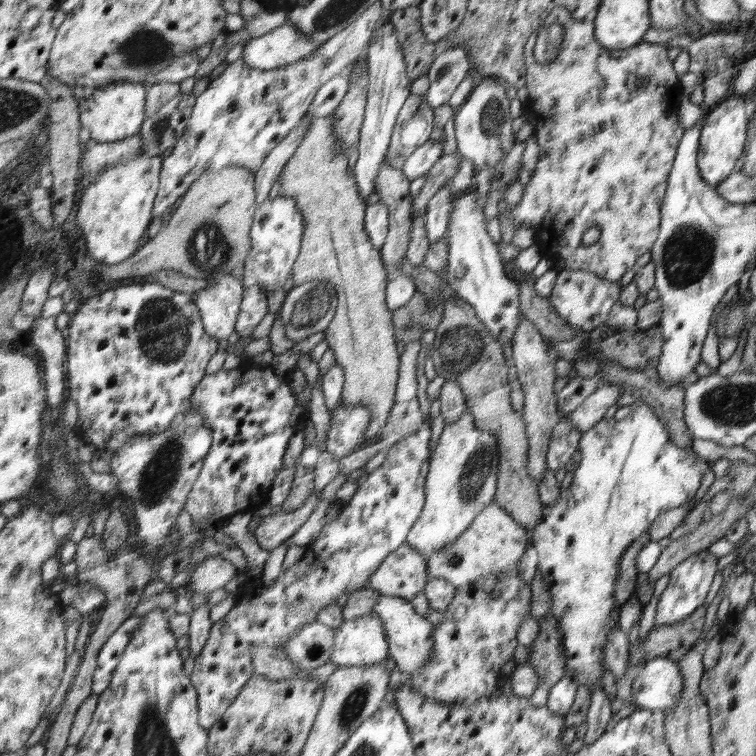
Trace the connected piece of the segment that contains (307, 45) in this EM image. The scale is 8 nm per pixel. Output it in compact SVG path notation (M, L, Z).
M286 23L248 40L241 57L252 70L270 70L308 58L319 47L307 34Z

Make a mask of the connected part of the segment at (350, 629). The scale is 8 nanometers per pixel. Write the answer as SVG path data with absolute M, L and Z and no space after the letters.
M366 614L343 622L340 629L336 629L330 661L334 661L340 667L379 664L379 662L388 661L388 651L388 641L381 619L372 616L372 614Z

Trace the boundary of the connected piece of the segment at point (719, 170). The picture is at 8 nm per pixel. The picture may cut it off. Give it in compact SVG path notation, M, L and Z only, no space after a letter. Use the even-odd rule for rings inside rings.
M730 98L711 109L704 119L705 126L701 132L701 148L697 154L697 165L701 171L701 177L712 186L720 185L729 176L738 162L738 158L744 154L742 148L746 148L746 110L742 98Z

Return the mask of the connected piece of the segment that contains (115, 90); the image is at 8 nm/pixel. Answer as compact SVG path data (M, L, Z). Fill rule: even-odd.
M120 82L95 88L90 99L82 105L83 130L90 132L90 143L110 143L134 137L144 120L144 98L146 90L142 83Z

